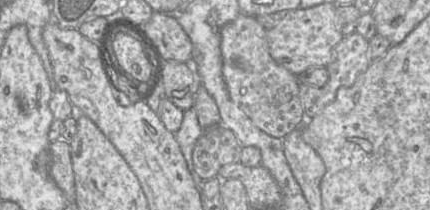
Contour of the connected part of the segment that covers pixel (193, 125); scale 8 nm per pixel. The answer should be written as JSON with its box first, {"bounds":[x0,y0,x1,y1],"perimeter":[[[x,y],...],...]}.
{"bounds":[174,106,204,192],"perimeter":[[[193,106],[190,109],[184,111],[182,124],[179,130],[174,133],[174,135],[187,163],[187,168],[196,186],[199,188],[199,192],[204,180],[202,180],[194,170],[192,162],[192,153],[195,143],[202,133],[203,128],[199,124],[197,113]]]}

